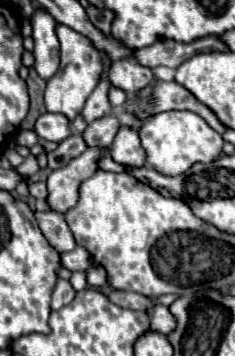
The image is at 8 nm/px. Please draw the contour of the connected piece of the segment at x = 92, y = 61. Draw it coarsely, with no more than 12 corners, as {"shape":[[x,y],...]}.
{"shape":[[58,25],[60,69],[48,79],[46,111],[72,121],[98,85],[102,55]]}

